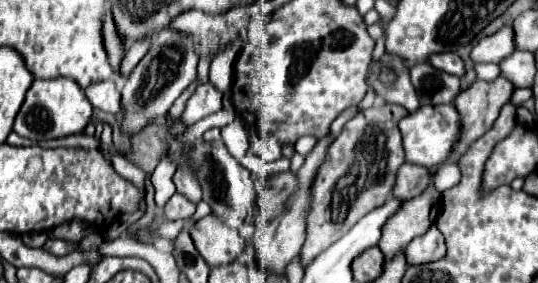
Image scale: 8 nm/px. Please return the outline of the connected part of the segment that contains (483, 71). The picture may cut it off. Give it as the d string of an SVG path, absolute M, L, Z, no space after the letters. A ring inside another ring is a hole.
M477 64L475 70L477 70L477 78L485 82L491 82L499 76L499 64Z

